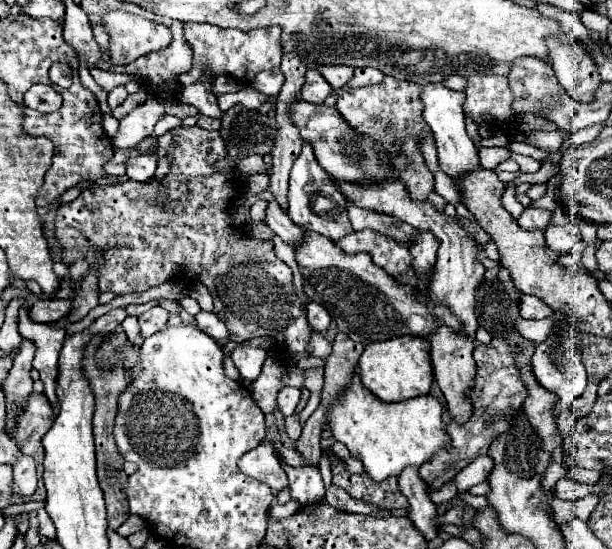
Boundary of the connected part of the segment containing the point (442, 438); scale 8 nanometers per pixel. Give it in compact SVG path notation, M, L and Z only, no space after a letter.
M354 374L346 398L338 400L338 406L330 410L330 430L336 440L348 446L350 454L362 460L366 474L374 482L384 482L390 476L400 476L408 466L420 468L430 462L438 450L450 450L450 436L442 426L442 404L426 394L404 400L400 404L386 404L370 390L366 390L360 378Z

